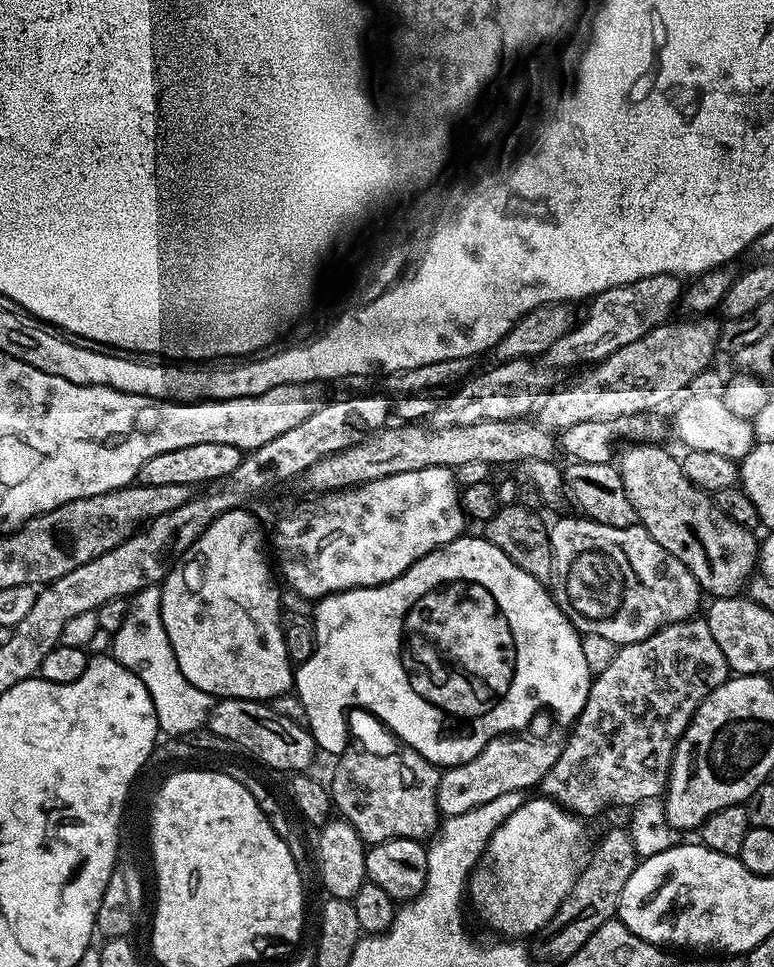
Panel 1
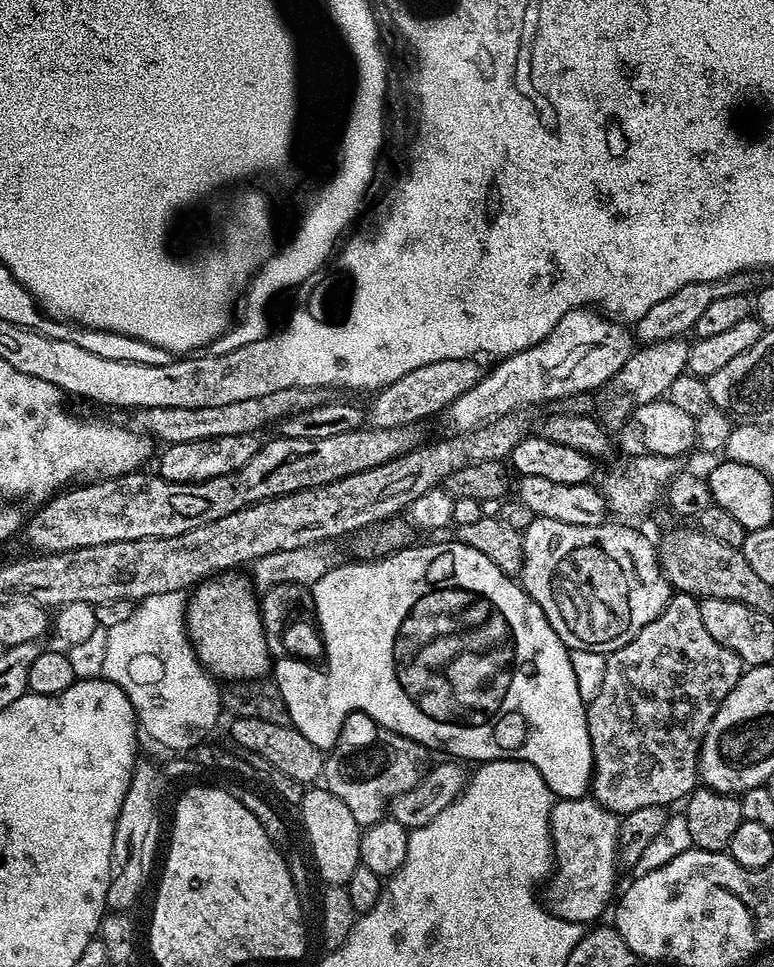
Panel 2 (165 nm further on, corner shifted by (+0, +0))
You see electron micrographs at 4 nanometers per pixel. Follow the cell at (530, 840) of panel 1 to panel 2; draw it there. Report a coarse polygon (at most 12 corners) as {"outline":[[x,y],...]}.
{"outline":[[557,799],[546,907],[591,925],[613,903],[617,813]]}

